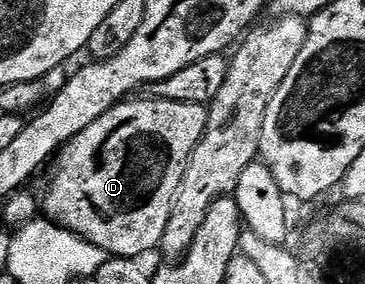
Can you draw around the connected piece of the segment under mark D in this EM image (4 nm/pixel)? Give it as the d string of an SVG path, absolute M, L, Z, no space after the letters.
M129 97L116 103L99 117L99 121L91 121L83 133L61 148L55 159L57 168L53 171L49 192L45 199L43 195L44 218L75 233L80 239L91 241L91 245L99 245L106 256L122 259L137 259L160 248L163 229L167 229L183 173L191 153L205 135L209 116L208 110L197 103L137 98Z

